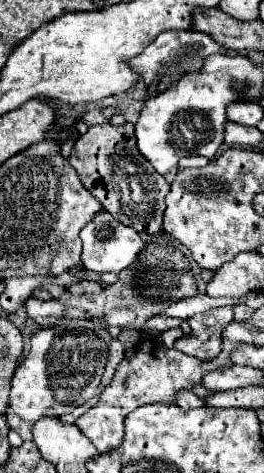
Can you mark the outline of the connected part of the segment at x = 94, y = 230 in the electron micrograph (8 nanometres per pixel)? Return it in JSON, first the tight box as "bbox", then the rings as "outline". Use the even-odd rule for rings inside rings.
{"bbox":[80,211,144,273],"outline":[[[98,211],[98,215],[94,215],[94,219],[80,231],[80,239],[84,243],[84,249],[82,249],[82,263],[86,269],[90,271],[96,271],[96,273],[118,273],[122,269],[128,269],[138,253],[142,251],[144,247],[144,241],[140,239],[140,235],[132,229],[132,227],[126,227],[124,223],[118,223],[118,219],[114,219],[108,211]]]}

